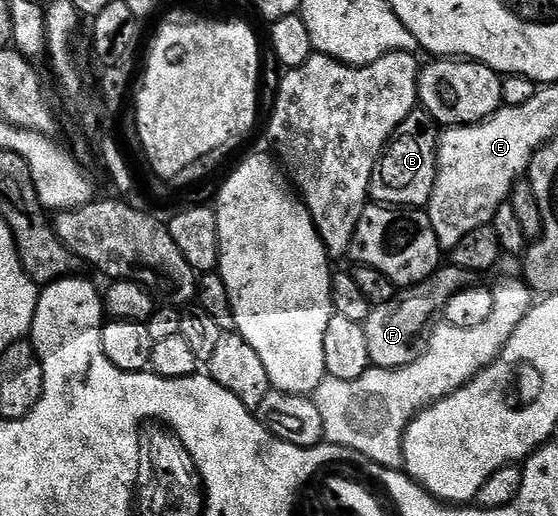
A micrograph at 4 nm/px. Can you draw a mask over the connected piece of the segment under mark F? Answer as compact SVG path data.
M445 263L421 284L406 288L405 297L403 293L392 297L387 303L372 306L364 323L370 366L379 369L401 369L413 362L419 356L419 346L427 330L444 314L447 299L474 284L474 281L474 274L468 273L466 269Z

